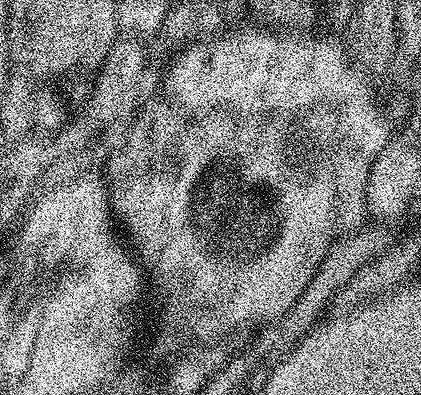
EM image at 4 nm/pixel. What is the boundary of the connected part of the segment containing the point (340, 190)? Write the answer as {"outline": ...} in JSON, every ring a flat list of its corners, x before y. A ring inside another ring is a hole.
{"outline":[[166,99,150,101,141,109,142,106,129,122,130,130,124,133,122,146,106,162,104,180,110,193,113,216,121,228,122,225,126,228,125,236,128,241,130,236,129,244,148,274,149,288,150,285,154,288,154,305,158,308,158,326,154,329,155,355,162,357,158,359,166,359,203,343,217,342,214,341,217,337,226,337,245,325,258,327,283,317,296,303,296,299,304,295,304,287,312,283,312,275,316,275,316,267,320,267,320,259,324,259,328,247,332,247,338,237,359,228,367,216,366,184,370,171,367,162,342,140,338,113,326,107,318,107,285,119,266,119,263,125,249,125,246,122,249,120,234,115,187,115]]}

